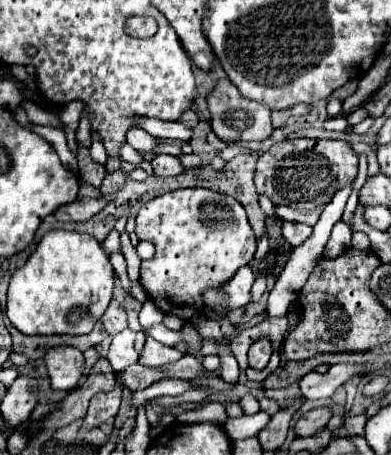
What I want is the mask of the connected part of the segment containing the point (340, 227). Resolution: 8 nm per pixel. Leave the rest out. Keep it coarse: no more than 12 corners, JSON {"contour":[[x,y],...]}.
{"contour":[[333,225],[325,257],[337,257],[351,247],[351,227]]}

